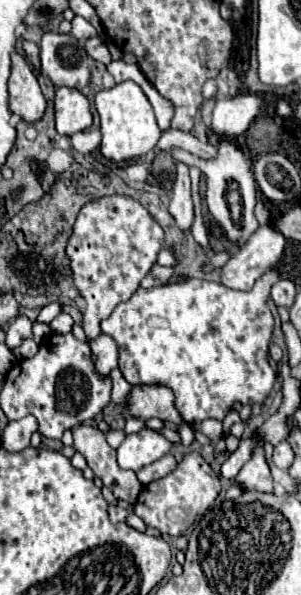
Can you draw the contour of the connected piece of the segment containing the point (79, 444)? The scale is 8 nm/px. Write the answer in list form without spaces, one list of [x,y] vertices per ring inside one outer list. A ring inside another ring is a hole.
[[[78,425],[72,429],[74,433],[74,449],[84,455],[88,467],[102,479],[112,493],[128,503],[136,503],[138,493],[142,491],[142,483],[134,471],[124,471],[116,463],[116,451],[106,443],[104,433],[94,425]]]

